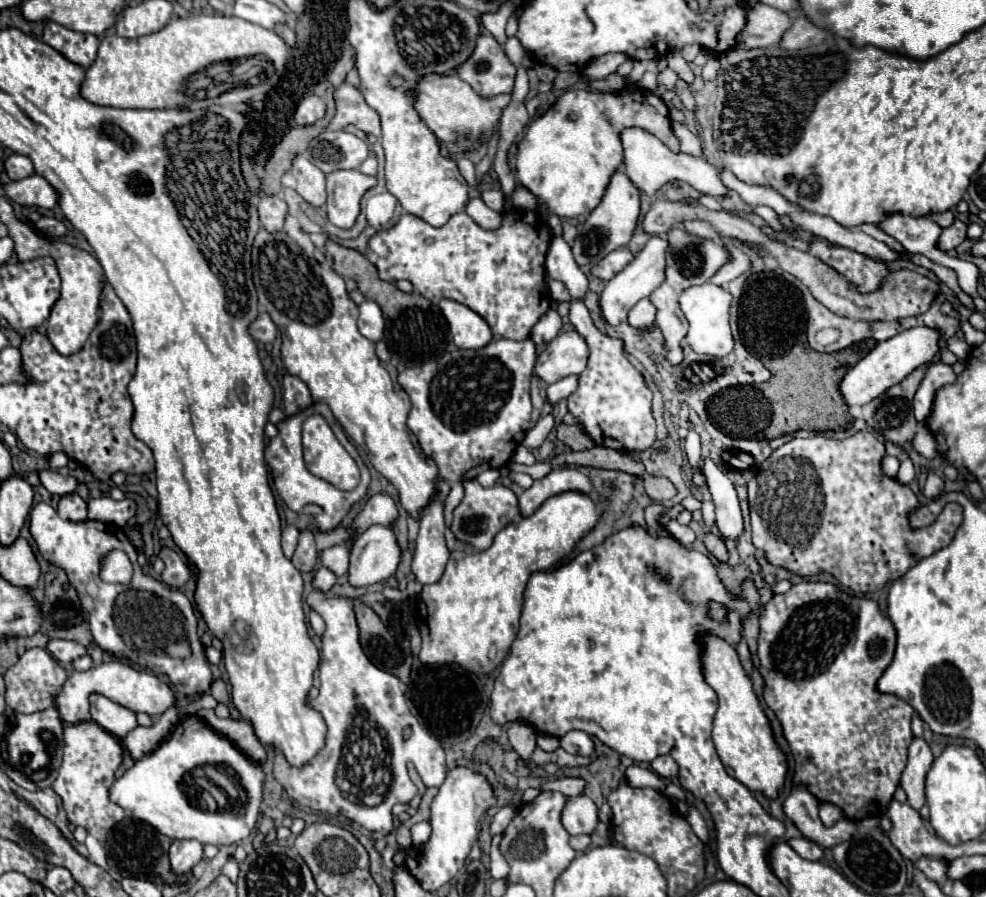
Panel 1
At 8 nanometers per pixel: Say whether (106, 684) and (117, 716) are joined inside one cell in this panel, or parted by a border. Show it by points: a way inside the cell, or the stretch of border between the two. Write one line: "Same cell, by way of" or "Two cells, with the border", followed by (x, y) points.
Two cells, with the border (90, 719), (89, 697), (91, 693), (96, 692), (134, 711), (136, 714)

